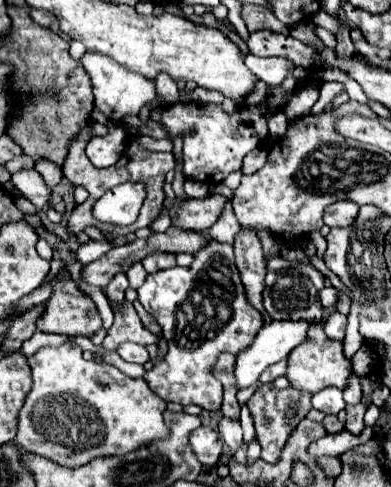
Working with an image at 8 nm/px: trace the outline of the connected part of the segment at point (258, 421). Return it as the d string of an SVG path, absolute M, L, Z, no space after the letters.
M260 384L258 390L254 392L254 396L246 402L252 418L254 418L254 428L258 434L258 442L262 446L262 454L260 458L268 464L276 464L280 460L280 452L288 442L288 436L292 434L292 430L298 426L300 420L306 418L306 414L312 410L310 404L312 394L306 390L296 390L296 388L284 388L278 390L274 388L274 384Z

